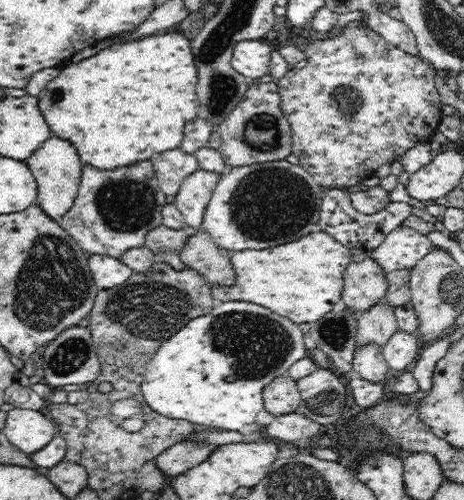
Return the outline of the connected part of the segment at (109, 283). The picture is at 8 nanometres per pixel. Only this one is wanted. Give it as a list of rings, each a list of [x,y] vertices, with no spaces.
[[[88,255],[90,271],[95,285],[100,290],[110,289],[126,283],[133,275],[133,271],[121,260],[104,255]]]

